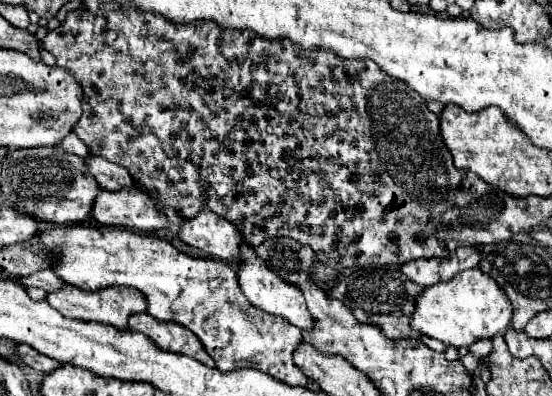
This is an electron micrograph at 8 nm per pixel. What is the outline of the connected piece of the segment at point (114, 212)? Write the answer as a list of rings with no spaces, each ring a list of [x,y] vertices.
[[[132,186],[126,190],[100,190],[92,206],[92,218],[102,226],[150,232],[168,226],[168,218],[154,206],[150,196]]]

